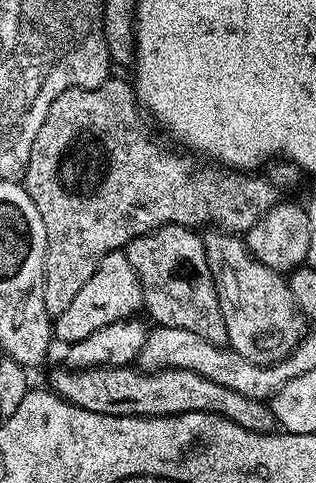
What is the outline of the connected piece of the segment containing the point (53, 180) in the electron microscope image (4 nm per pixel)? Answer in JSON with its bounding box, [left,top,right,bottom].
[22,78,278,317]

